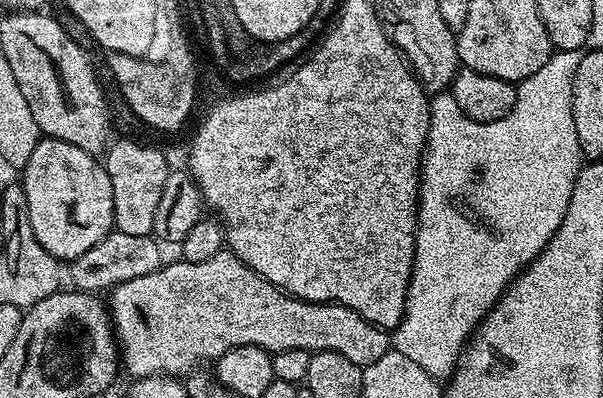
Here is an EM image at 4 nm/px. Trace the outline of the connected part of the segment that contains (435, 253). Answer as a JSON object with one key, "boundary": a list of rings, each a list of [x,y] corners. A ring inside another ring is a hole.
{"boundary":[[[556,49],[553,51],[550,59],[546,59],[546,63],[542,63],[542,67],[538,67],[538,71],[534,71],[534,75],[530,75],[525,81],[516,85],[516,102],[510,115],[506,115],[494,123],[478,123],[474,119],[470,119],[462,111],[462,107],[458,107],[458,99],[454,99],[451,92],[438,93],[431,98],[428,106],[428,143],[424,146],[424,159],[420,175],[420,199],[416,211],[416,254],[412,264],[412,278],[404,300],[404,317],[390,333],[391,348],[397,353],[406,355],[406,359],[418,363],[418,367],[422,367],[422,371],[426,371],[426,375],[437,379],[451,378],[452,372],[456,370],[456,364],[460,362],[460,354],[464,352],[464,346],[471,341],[472,334],[480,326],[480,322],[496,306],[496,302],[500,300],[500,296],[508,289],[514,278],[546,248],[566,215],[574,191],[576,176],[582,164],[573,108],[571,107],[571,96],[574,88],[574,75],[577,74],[578,65],[582,62],[583,57],[584,53],[578,49]]]}

